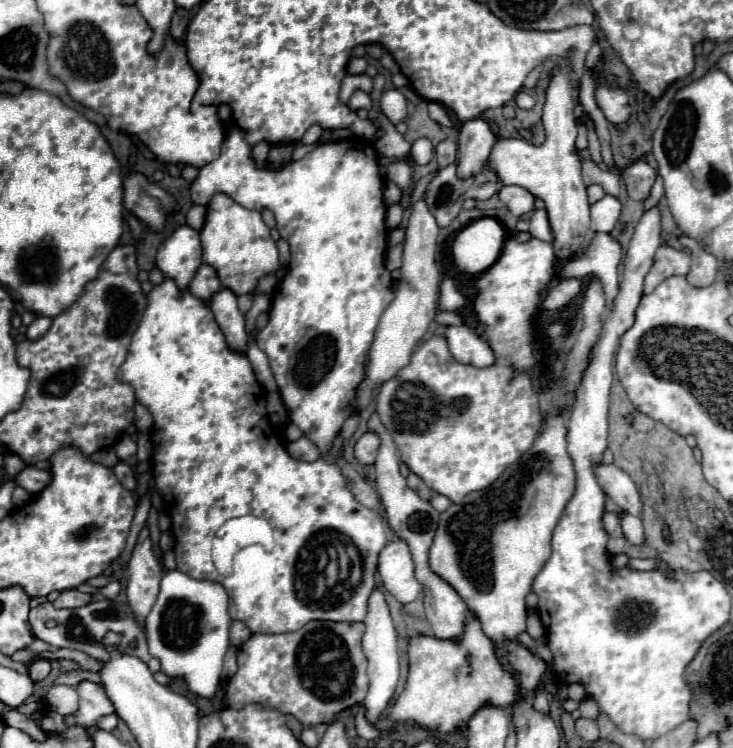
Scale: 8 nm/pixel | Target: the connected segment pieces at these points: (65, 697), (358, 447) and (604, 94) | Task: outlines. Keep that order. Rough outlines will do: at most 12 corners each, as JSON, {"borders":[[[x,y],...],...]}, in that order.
{"borders":[[[53,686],[45,694],[49,710],[73,714],[77,692],[71,686]],[[365,432],[355,444],[361,464],[373,464],[379,450],[379,436]],[[599,84],[597,104],[607,120],[625,128],[631,116],[627,94]]]}

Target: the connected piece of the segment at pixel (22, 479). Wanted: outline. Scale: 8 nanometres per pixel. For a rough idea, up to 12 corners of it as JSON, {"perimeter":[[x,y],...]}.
{"perimeter":[[27,466],[17,484],[39,494],[51,484],[49,470]]}

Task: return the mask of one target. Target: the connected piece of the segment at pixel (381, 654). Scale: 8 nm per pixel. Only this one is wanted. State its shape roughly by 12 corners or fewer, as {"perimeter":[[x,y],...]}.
{"perimeter":[[379,588],[369,598],[367,720],[377,722],[399,680],[397,632]]}

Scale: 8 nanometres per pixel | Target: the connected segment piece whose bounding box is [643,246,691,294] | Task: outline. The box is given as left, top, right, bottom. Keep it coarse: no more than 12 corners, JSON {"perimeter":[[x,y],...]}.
{"perimeter":[[661,246],[645,278],[645,294],[663,280],[687,274],[687,252]]}

